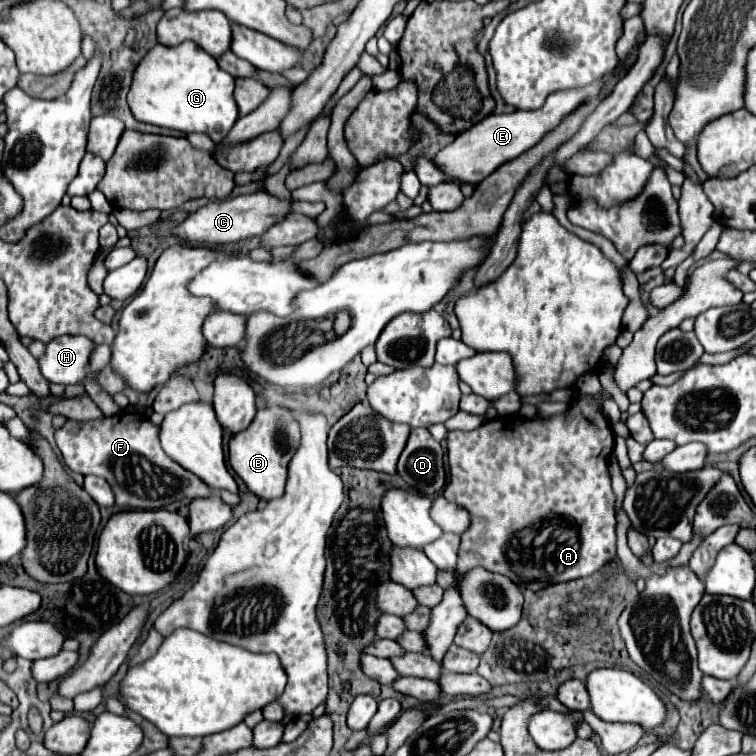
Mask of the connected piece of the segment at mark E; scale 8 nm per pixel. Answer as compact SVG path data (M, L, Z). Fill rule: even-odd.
M603 77L603 81L595 81L595 85L587 85L587 89L571 89L571 91L563 91L563 93L551 93L551 97L545 101L543 109L513 111L513 113L505 113L505 115L489 115L483 121L479 121L477 125L473 125L471 129L459 133L453 143L445 145L433 157L433 163L437 165L437 169L443 175L447 175L451 179L479 183L479 181L483 181L483 177L487 177L499 165L503 165L503 161L509 161L511 157L519 157L519 153L523 153L525 149L531 149L531 145L539 143L539 137L543 137L543 133L551 131L569 111L573 111L579 103L587 101L587 97L593 97L595 93L599 93L601 85L607 79L609 77Z

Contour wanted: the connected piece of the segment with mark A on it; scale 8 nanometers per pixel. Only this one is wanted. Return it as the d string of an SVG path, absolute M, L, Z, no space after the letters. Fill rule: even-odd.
M601 387L593 397L577 397L569 409L545 419L509 415L485 421L473 431L449 431L451 481L443 495L471 513L471 529L459 547L459 575L475 567L509 577L521 589L543 589L553 583L589 577L615 559L615 493L611 489L609 459L615 435L605 417L603 403L611 395Z

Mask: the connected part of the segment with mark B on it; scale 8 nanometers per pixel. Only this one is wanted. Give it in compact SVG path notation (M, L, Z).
M263 407L257 411L255 421L229 441L229 463L233 471L245 481L251 493L263 501L273 501L285 495L287 463L291 461L299 443L299 425L291 417L289 409Z

